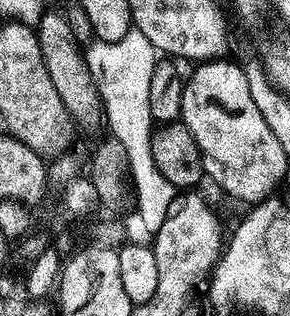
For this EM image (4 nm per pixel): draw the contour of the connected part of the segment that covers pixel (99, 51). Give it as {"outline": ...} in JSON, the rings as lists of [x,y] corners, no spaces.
{"outline":[[[136,29],[129,32],[127,41],[93,41],[85,51],[85,60],[93,70],[93,80],[101,94],[101,102],[105,104],[104,126],[108,134],[118,138],[127,149],[132,186],[136,192],[135,215],[141,218],[142,225],[149,233],[162,228],[164,215],[175,196],[173,184],[167,181],[167,177],[163,177],[163,173],[159,173],[155,157],[151,153],[151,141],[155,130],[155,120],[151,113],[151,73],[155,73],[158,58],[157,48]]]}

